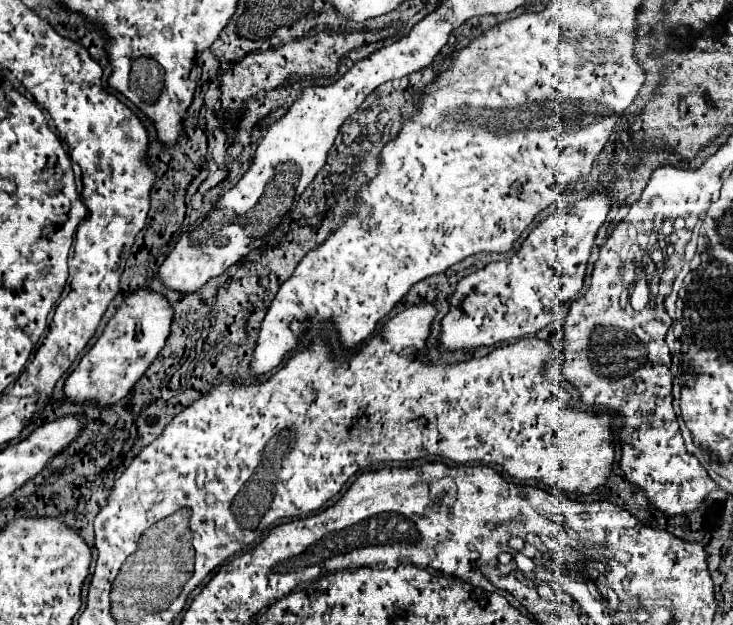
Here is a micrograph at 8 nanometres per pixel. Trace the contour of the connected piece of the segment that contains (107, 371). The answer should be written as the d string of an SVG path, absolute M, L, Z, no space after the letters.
M138 287L130 291L114 317L106 323L104 333L98 337L96 345L80 359L78 367L66 379L66 397L76 403L94 399L100 407L108 407L126 397L136 381L150 367L150 363L156 359L156 355L162 351L170 335L172 317L172 307L160 293L148 287Z

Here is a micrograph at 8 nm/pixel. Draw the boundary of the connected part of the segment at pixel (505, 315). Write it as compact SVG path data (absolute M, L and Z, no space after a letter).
M602 191L556 209L542 219L524 241L524 247L506 261L490 263L458 283L450 311L442 319L442 349L476 349L524 335L534 335L554 321L562 303L572 301L584 285L586 263L594 237L612 207L612 195Z

